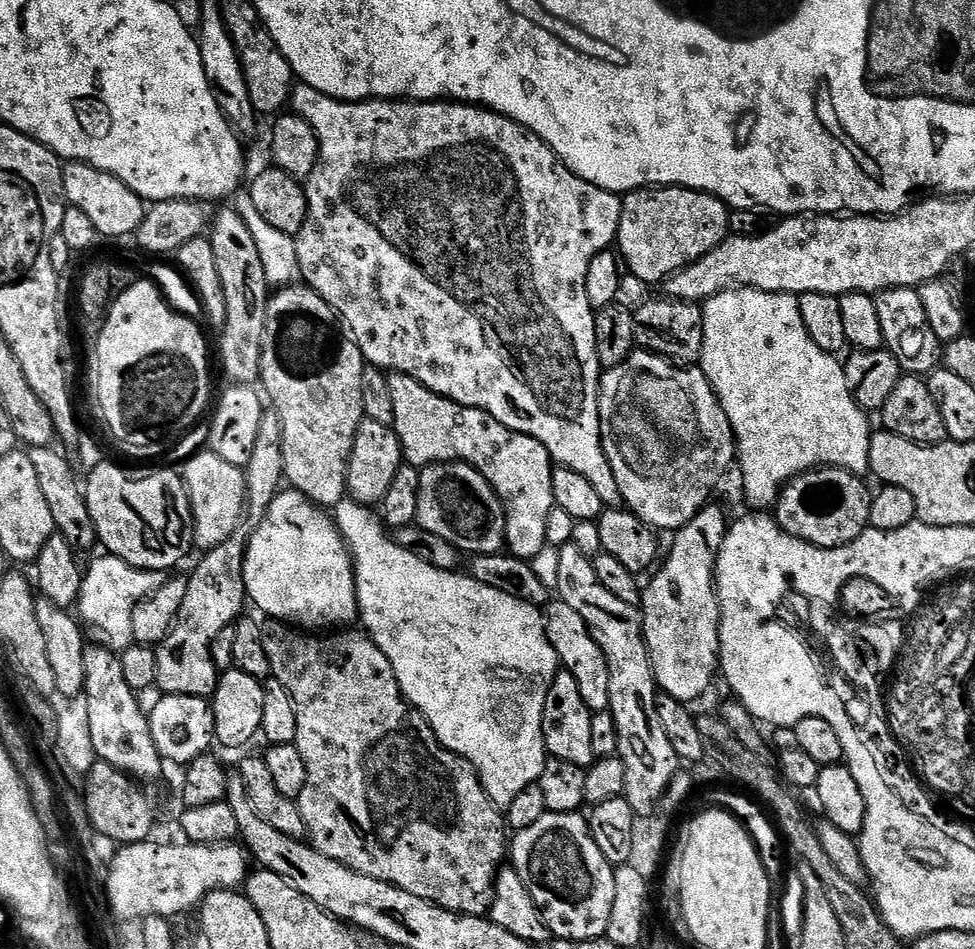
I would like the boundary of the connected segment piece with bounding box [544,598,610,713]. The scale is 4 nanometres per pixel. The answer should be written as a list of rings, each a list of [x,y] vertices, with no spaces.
[[[556,598],[547,605],[544,629],[548,632],[548,640],[554,646],[557,661],[567,675],[576,679],[582,698],[589,708],[593,713],[605,711],[610,705],[610,670],[598,642],[594,642],[594,638],[588,633],[586,622],[582,622],[579,614],[570,610],[564,600]]]

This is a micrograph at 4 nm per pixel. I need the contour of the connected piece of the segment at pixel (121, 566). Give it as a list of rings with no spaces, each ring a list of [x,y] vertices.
[[[100,554],[89,568],[87,565],[84,572],[78,601],[79,619],[85,625],[88,623],[105,640],[101,641],[109,649],[123,650],[133,643],[132,615],[138,602],[142,602],[147,596],[153,596],[164,584],[165,579],[163,572],[143,572],[140,568],[118,559],[117,556]]]

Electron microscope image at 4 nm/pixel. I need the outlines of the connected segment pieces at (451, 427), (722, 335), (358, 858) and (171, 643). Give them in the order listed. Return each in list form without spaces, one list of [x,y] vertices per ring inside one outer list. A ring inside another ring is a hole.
[[[404,372],[391,373],[387,379],[394,404],[392,427],[400,440],[403,463],[423,470],[430,464],[459,462],[478,470],[504,503],[507,551],[519,560],[531,562],[549,543],[548,519],[556,503],[552,485],[554,461],[546,446],[502,426],[481,408],[467,408],[434,394]]]
[[[732,288],[728,292],[719,292],[717,296],[703,301],[702,311],[704,313],[704,349],[700,352],[698,367],[705,372],[733,428],[738,468],[740,466],[740,476],[744,479],[744,496],[748,499],[749,509],[771,509],[784,491],[784,485],[792,481],[795,476],[801,476],[803,472],[811,472],[827,466],[845,468],[848,472],[853,472],[855,476],[863,477],[869,471],[870,442],[874,431],[873,425],[868,425],[869,413],[861,408],[860,403],[852,396],[850,386],[846,382],[843,363],[833,353],[822,350],[822,346],[818,346],[814,338],[810,338],[806,330],[806,322],[802,322],[800,301],[793,293],[763,292],[757,288]]]
[[[268,622],[268,625],[265,623],[260,629],[262,646],[266,646],[266,658],[270,658],[271,679],[280,683],[277,685],[291,696],[296,706],[298,734],[295,746],[302,754],[302,762],[306,762],[306,786],[298,798],[298,803],[307,835],[312,835],[310,843],[313,848],[326,854],[326,858],[334,858],[356,872],[370,874],[370,878],[378,878],[402,890],[410,890],[410,894],[418,894],[418,898],[426,898],[426,902],[436,904],[440,908],[463,912],[466,916],[484,916],[491,909],[492,898],[496,894],[496,874],[505,863],[506,849],[510,844],[505,817],[501,809],[488,797],[488,791],[480,783],[480,777],[476,775],[476,770],[469,760],[464,760],[458,754],[442,747],[434,730],[428,725],[427,718],[404,699],[404,691],[394,674],[390,658],[382,654],[382,650],[373,642],[371,636],[360,630],[348,631],[352,630],[340,630],[335,634],[301,634],[299,631],[290,630],[289,625],[283,622]]]
[[[236,532],[222,546],[211,549],[208,556],[187,577],[186,602],[178,610],[176,621],[166,638],[156,648],[158,678],[156,688],[169,696],[202,696],[211,698],[216,692],[218,671],[212,661],[212,643],[216,635],[237,623],[240,611],[246,605],[244,590],[244,549],[248,547],[249,533]]]

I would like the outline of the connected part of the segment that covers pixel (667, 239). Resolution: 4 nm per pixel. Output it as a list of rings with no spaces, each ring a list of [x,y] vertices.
[[[653,186],[623,197],[615,243],[627,271],[629,268],[638,279],[659,285],[675,272],[710,254],[729,232],[730,209],[723,200],[692,188]]]

